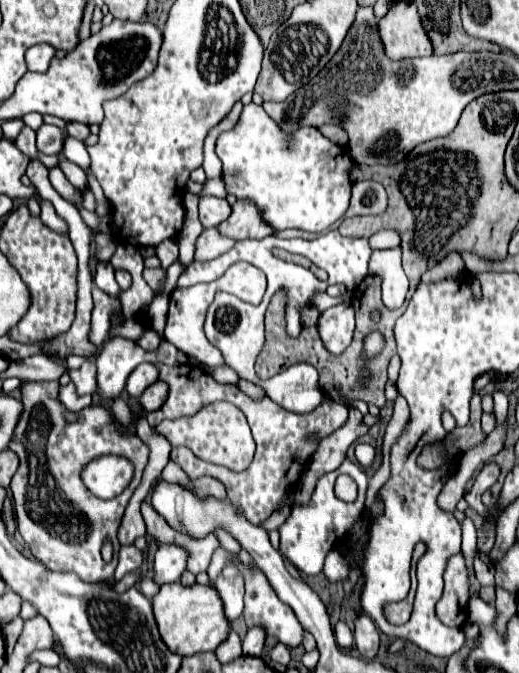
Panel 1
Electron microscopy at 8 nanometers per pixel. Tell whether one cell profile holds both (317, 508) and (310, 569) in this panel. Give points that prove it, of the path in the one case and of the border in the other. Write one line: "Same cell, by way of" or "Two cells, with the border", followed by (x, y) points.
Same cell, by way of (310, 561)

